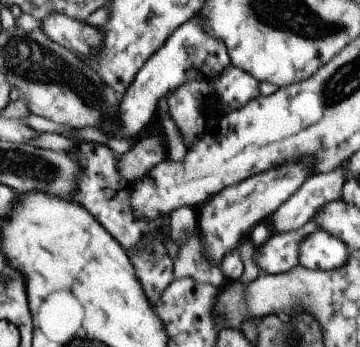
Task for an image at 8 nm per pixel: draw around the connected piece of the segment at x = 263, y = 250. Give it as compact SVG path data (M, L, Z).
M310 219L298 229L283 234L272 233L253 253L253 264L260 272L284 273L298 264L297 251L300 240L317 230L317 223Z

